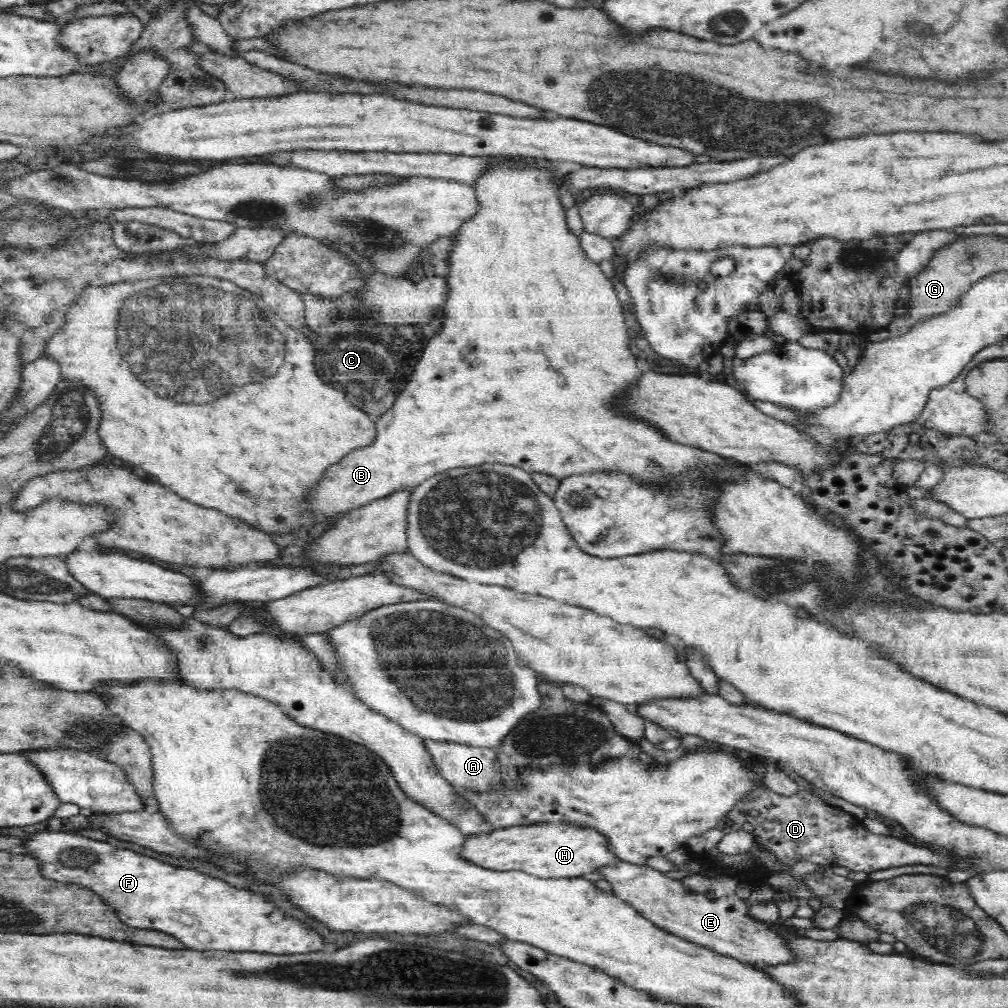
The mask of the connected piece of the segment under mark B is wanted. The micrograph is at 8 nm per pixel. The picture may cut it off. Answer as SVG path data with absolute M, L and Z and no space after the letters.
M508 168L508 170L490 170L486 176L482 176L476 184L474 184L474 188L476 189L476 195L480 199L480 212L476 214L476 217L472 218L472 220L468 220L466 224L464 224L457 232L458 237L460 237L460 242L458 242L458 246L452 250L452 254L450 254L450 285L452 285L452 294L450 294L450 318L448 318L448 322L444 322L445 326L440 335L437 335L430 344L428 344L428 348L426 348L426 352L424 352L424 356L420 358L420 362L416 364L416 370L414 370L414 374L412 374L412 378L410 378L410 382L408 382L408 386L404 388L402 392L399 392L400 396L397 402L392 405L380 418L374 421L376 436L373 438L373 442L367 444L366 446L361 446L359 449L354 449L352 452L348 453L340 462L336 462L336 464L332 464L318 480L316 480L316 484L302 496L302 502L300 504L306 504L306 508L302 508L302 514L300 514L300 518L306 514L308 518L312 518L312 520L330 520L330 518L334 518L334 516L338 516L338 514L346 514L352 512L352 510L358 510L363 508L363 506L370 505L373 502L384 500L384 498L388 498L388 496L394 496L394 494L399 494L400 492L410 492L414 490L416 486L420 486L422 482L427 481L433 474L438 474L445 472L450 469L464 469L468 466L478 466L484 463L492 463L492 462L500 462L502 464L510 464L512 466L516 466L520 469L526 470L530 473L542 472L548 473L556 478L563 479L568 475L573 475L576 473L585 473L585 472L598 472L598 470L616 470L616 468L620 468L620 466L628 466L628 470L632 470L632 472L636 472L636 470L640 470L640 474L644 476L644 470L648 470L648 466L652 466L652 462L660 462L660 466L666 466L668 470L666 473L680 473L684 472L688 466L692 466L692 464L698 464L698 462L709 462L709 464L718 464L720 457L716 454L710 454L709 452L702 452L700 450L696 450L695 448L684 448L684 446L672 446L670 442L664 442L664 438L660 438L660 436L656 436L656 434L652 434L652 430L646 430L644 432L644 426L632 426L632 422L616 422L616 418L608 418L608 414L604 414L604 410L600 410L600 402L604 402L604 398L608 398L608 394L612 394L612 390L620 390L620 386L624 386L624 382L628 382L628 378L636 378L638 376L638 366L636 366L636 362L632 362L634 358L632 358L632 354L628 352L628 332L627 327L624 324L624 317L622 316L622 310L625 308L622 307L621 301L616 295L614 291L614 286L610 282L610 279L606 278L602 271L600 271L600 267L593 262L590 262L584 251L581 249L581 242L579 241L579 237L574 236L570 233L566 221L565 221L565 210L561 207L559 203L559 198L557 197L558 188L555 188L553 184L551 184L551 178L554 174L550 174L549 172L538 172L537 170L529 170L529 168Z

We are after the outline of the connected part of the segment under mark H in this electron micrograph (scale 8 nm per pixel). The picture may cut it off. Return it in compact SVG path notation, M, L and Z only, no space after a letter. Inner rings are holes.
M514 826L468 834L457 858L492 873L522 872L543 879L580 877L618 860L608 854L602 837L584 834L583 828L575 826Z

